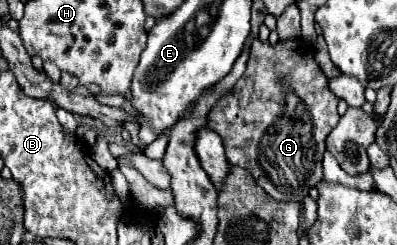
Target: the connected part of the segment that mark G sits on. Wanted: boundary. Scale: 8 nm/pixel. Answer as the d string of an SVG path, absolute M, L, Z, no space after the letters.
M255 38L251 42L245 76L241 76L233 92L223 96L211 110L209 128L221 136L229 164L249 170L255 182L273 200L303 202L303 198L309 194L309 188L313 188L323 178L321 160L325 152L325 138L339 122L337 102L337 96L327 88L327 76L313 60L311 48L291 46L289 42L269 46L267 42Z

